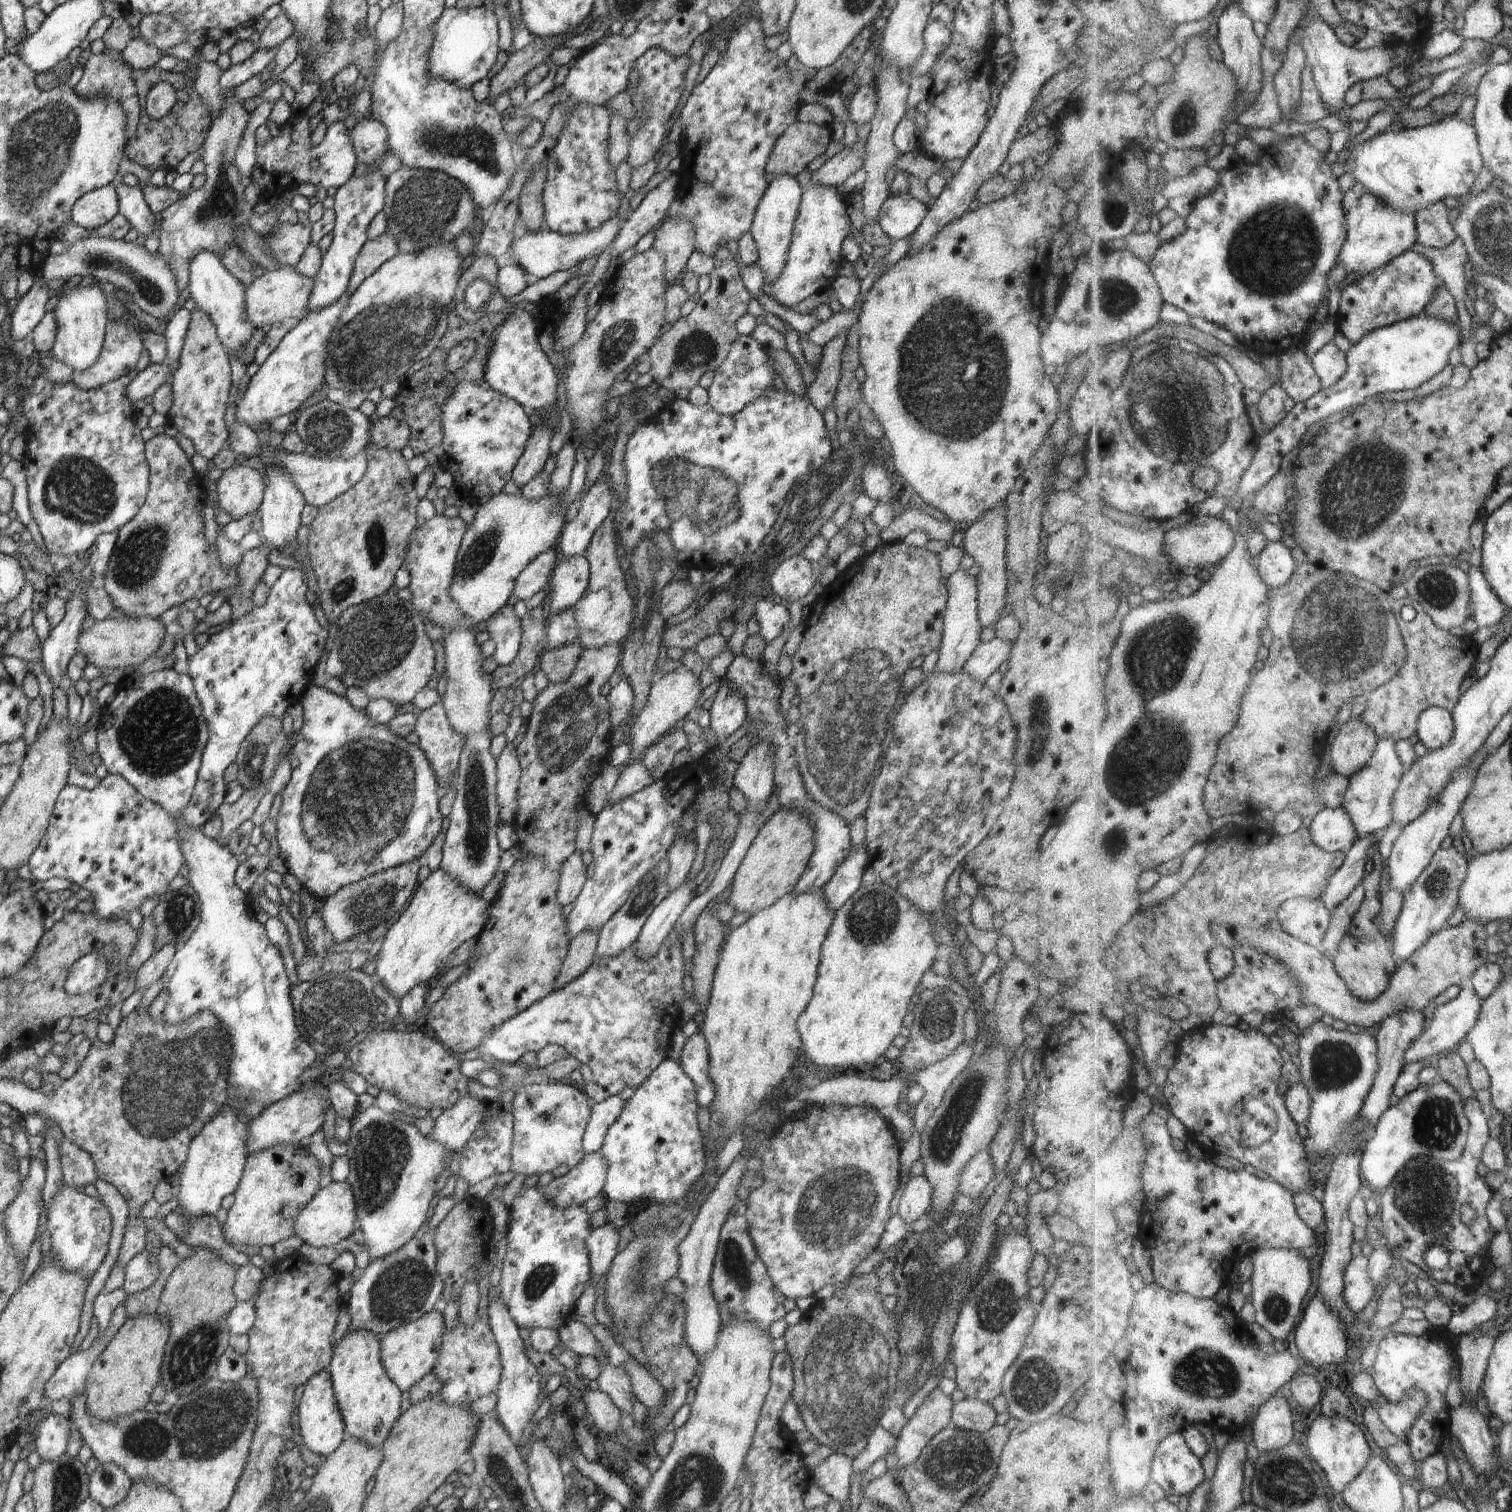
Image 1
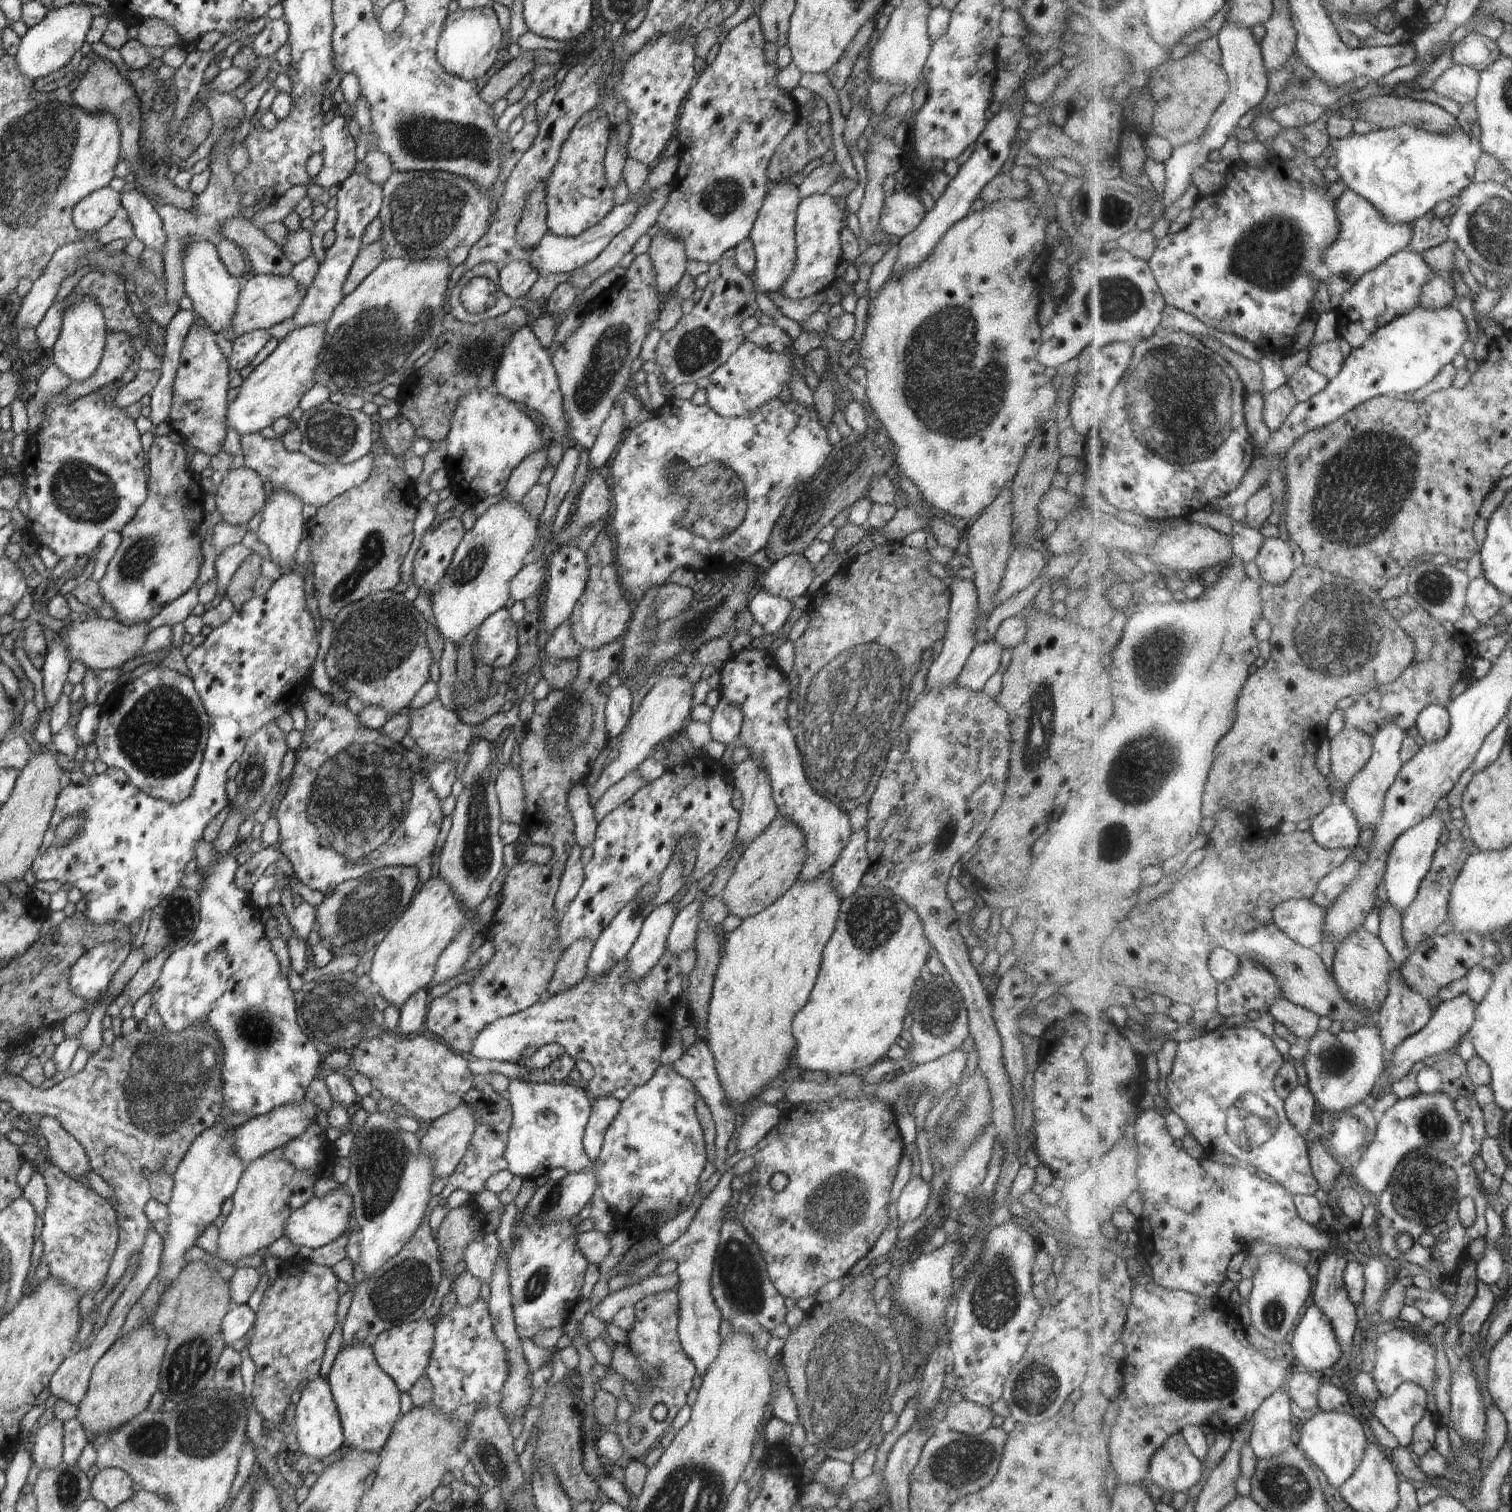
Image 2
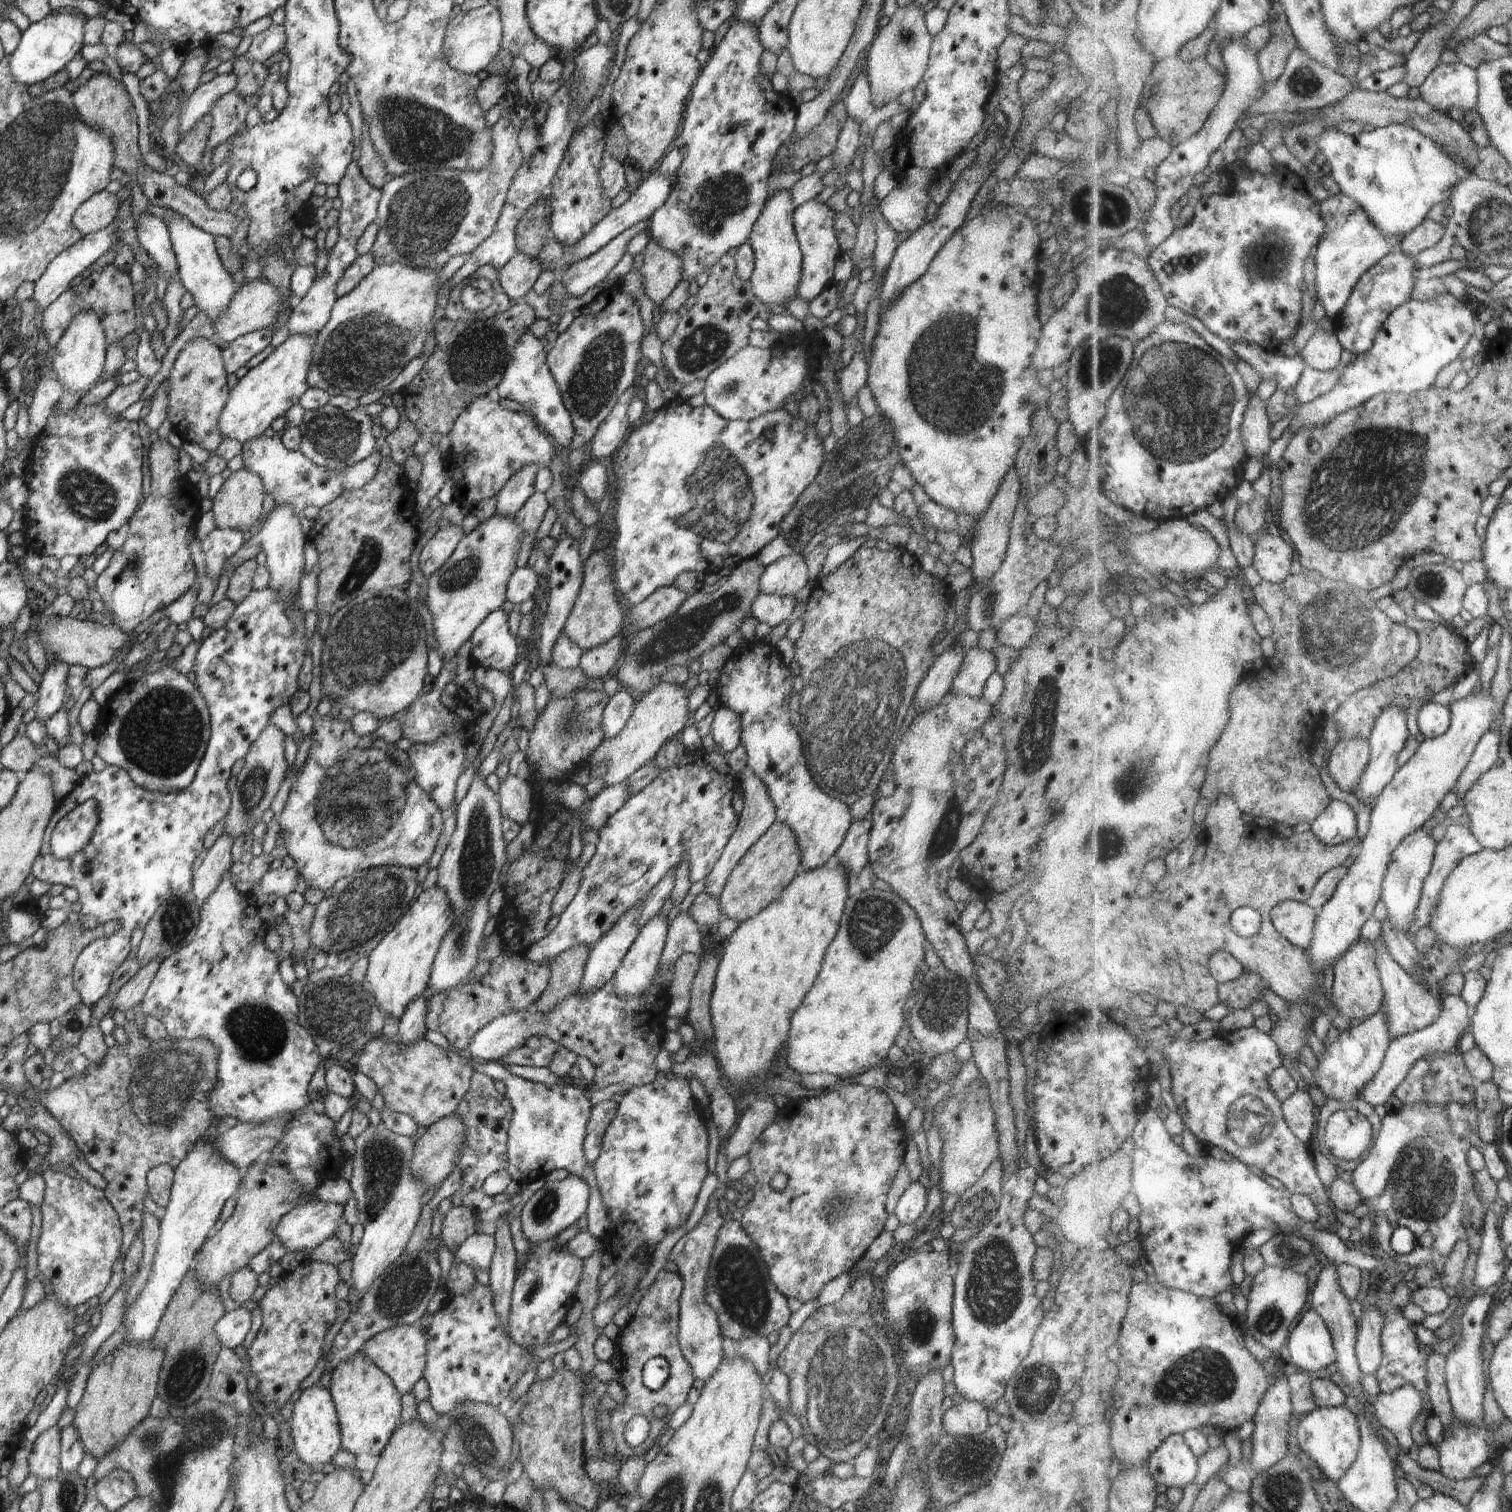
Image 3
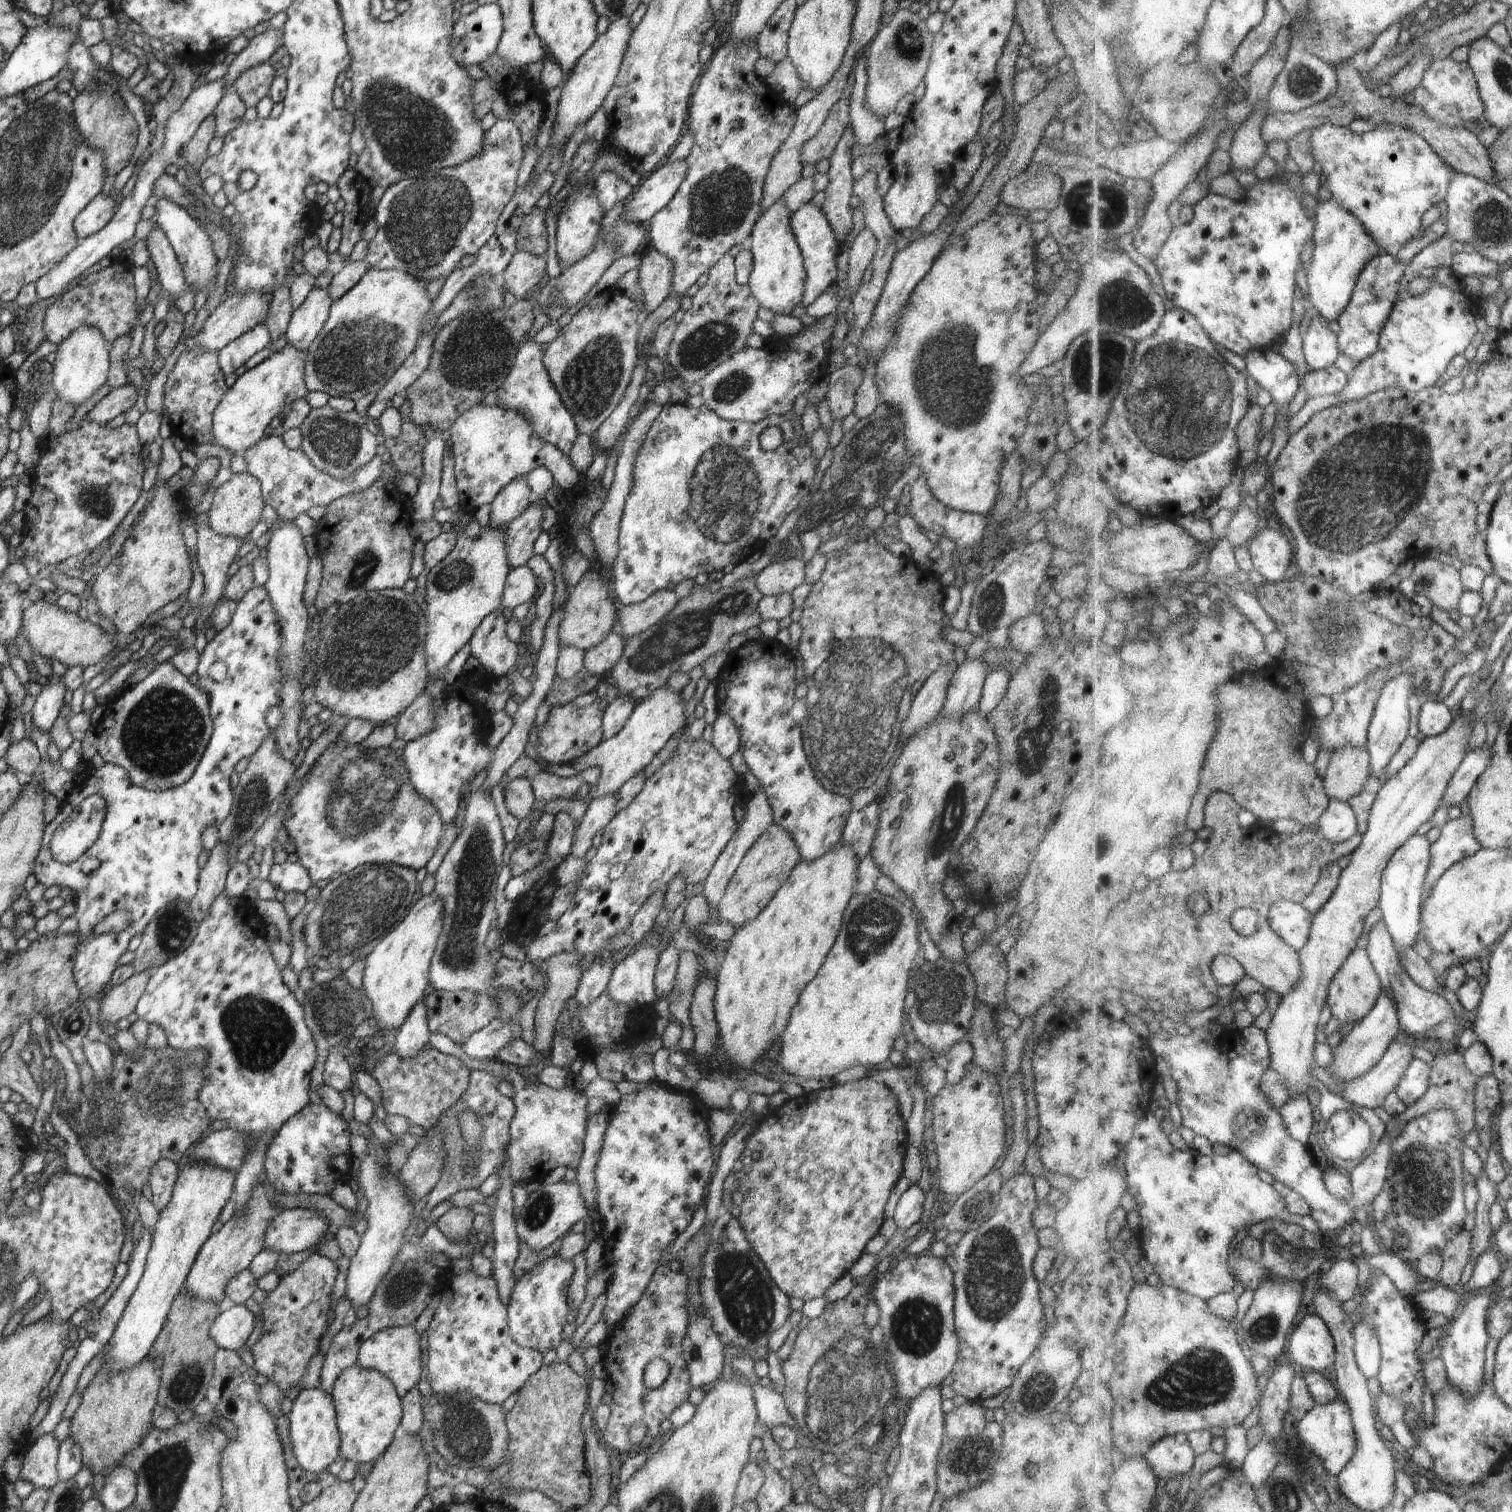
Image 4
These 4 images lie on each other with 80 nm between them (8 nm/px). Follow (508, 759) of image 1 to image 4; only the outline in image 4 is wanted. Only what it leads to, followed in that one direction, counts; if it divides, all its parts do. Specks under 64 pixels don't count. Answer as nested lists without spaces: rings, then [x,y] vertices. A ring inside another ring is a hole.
[[[528,776],[508,782],[504,789],[504,802],[508,812],[520,822],[528,816],[535,816],[536,798],[532,790],[532,784]]]

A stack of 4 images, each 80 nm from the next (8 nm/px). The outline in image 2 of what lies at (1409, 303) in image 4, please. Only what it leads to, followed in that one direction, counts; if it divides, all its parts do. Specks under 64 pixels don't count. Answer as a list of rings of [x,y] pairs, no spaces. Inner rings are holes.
[[[1420,306],[1383,326],[1368,344],[1351,351],[1342,372],[1338,378],[1330,381],[1326,390],[1309,401],[1297,404],[1285,423],[1272,433],[1271,440],[1254,458],[1250,470],[1240,484],[1240,490],[1236,494],[1230,494],[1226,502],[1222,502],[1222,508],[1236,508],[1256,496],[1270,482],[1274,474],[1272,470],[1278,466],[1278,460],[1284,460],[1290,449],[1310,431],[1339,421],[1348,412],[1374,397],[1400,397],[1429,385],[1446,366],[1456,360],[1456,356],[1468,342],[1468,336],[1468,322],[1464,314],[1454,306],[1442,310],[1430,310]]]

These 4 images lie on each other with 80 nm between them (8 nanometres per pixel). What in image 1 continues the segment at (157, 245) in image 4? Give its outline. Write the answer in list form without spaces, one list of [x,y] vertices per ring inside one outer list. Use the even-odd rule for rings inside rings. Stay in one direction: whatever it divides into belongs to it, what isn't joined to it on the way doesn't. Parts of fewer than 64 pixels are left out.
[[[121,183],[115,187],[119,198],[119,212],[136,228],[138,234],[150,236],[154,232],[154,214],[144,200],[141,185],[131,187]]]

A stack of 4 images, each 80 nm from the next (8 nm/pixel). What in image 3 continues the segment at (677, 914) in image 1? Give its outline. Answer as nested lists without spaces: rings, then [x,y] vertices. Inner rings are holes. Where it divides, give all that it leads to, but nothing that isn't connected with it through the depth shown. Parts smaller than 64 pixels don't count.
[[[656,913],[648,922],[639,930],[636,940],[632,943],[630,950],[624,955],[620,966],[613,974],[613,985],[615,991],[625,997],[626,995],[643,995],[648,990],[653,976],[656,974],[661,964],[661,956],[667,939],[667,930],[669,929],[668,920],[664,913]]]

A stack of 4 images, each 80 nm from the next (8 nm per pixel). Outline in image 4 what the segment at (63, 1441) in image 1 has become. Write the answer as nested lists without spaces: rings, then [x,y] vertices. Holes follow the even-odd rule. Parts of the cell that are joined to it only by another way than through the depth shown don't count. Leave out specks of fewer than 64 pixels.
[[[52,1434],[42,1435],[35,1440],[35,1444],[32,1447],[26,1450],[19,1478],[30,1482],[35,1489],[52,1489],[59,1482],[57,1474],[58,1456],[58,1440]]]

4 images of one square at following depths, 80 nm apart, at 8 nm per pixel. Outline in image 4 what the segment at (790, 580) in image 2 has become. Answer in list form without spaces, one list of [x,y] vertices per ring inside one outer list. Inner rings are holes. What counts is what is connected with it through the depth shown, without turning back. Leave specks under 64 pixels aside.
[[[793,553],[788,560],[768,564],[757,574],[755,581],[763,596],[772,596],[792,593],[805,578],[805,562],[800,554]]]

